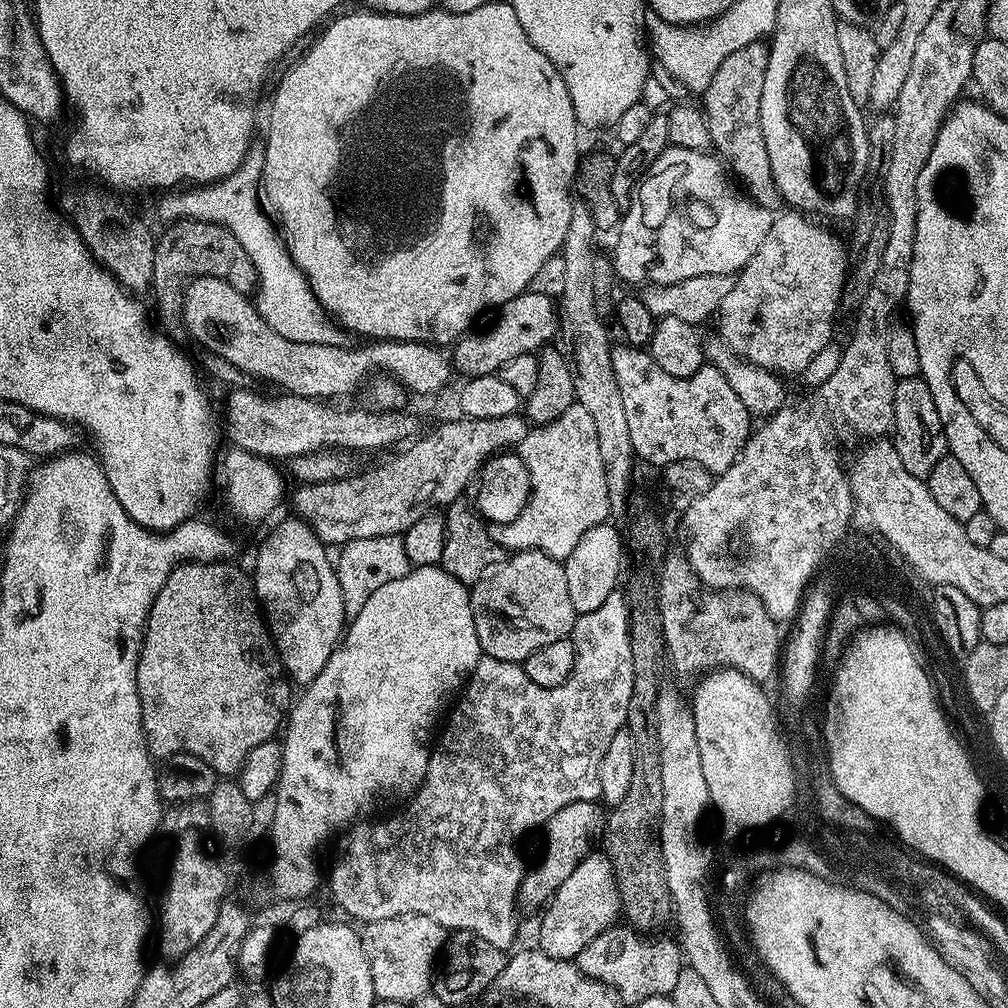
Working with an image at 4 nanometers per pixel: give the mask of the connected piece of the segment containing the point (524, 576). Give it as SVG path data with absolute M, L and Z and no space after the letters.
M545 552L509 555L487 576L471 585L470 595L481 653L502 662L523 664L534 650L542 650L549 642L569 639L572 627L578 623L566 586L564 565Z

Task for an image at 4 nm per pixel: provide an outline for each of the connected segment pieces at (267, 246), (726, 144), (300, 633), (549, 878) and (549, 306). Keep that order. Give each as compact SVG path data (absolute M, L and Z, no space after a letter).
M249 151L248 157L240 163L240 168L234 170L234 174L230 174L225 180L203 186L188 186L183 190L161 195L164 197L161 198L156 212L164 222L187 218L221 224L226 230L230 230L230 234L238 238L238 242L242 242L242 250L246 250L250 262L254 262L258 281L254 303L270 327L278 330L282 338L290 338L290 342L341 346L345 343L345 329L320 305L303 270L297 268L285 248L281 233L271 215L258 203L260 175L263 169L263 151Z
M757 42L742 46L742 50L734 50L734 54L730 54L718 66L712 80L704 89L702 111L704 122L710 130L712 148L718 153L719 159L727 165L737 181L741 180L739 183L743 191L757 204L769 210L776 210L776 207L781 207L782 201L778 186L774 182L774 174L770 170L770 158L766 154L766 142L762 138L760 121L760 99L767 61L767 43Z
M291 518L284 520L264 541L256 552L256 572L254 587L256 599L266 617L267 631L272 634L272 643L284 664L284 670L293 685L307 686L322 674L322 668L330 654L340 643L340 637L346 627L343 610L342 589L333 561L328 561L329 549L314 534L314 530L304 520Z
M593 800L572 802L558 810L557 814L550 817L545 825L544 848L539 866L532 867L525 873L520 892L517 896L519 903L524 907L541 909L552 899L558 886L566 882L566 877L578 866L578 862L590 850L590 838L592 834L600 834L605 827L607 809L603 803Z
M531 290L501 304L495 316L493 324L486 325L481 332L469 331L451 349L451 363L462 377L499 373L504 364L510 362L510 358L518 358L518 354L536 354L541 348L551 345L558 332L558 308L553 297Z

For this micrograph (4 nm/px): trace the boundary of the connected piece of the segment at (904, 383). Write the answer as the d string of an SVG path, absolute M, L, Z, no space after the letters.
M920 376L897 379L892 432L898 458L902 458L902 466L906 466L906 470L915 476L928 477L930 470L934 470L934 466L938 466L938 462L948 452L942 418L938 418L938 406L934 406L934 394L930 394L930 386L926 386Z

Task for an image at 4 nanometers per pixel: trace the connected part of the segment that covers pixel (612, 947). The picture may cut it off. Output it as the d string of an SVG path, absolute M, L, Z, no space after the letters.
M616 924L594 938L574 961L588 977L602 981L627 1005L635 1006L648 997L671 995L678 974L684 967L683 951L672 937L653 942L643 933L626 924Z

